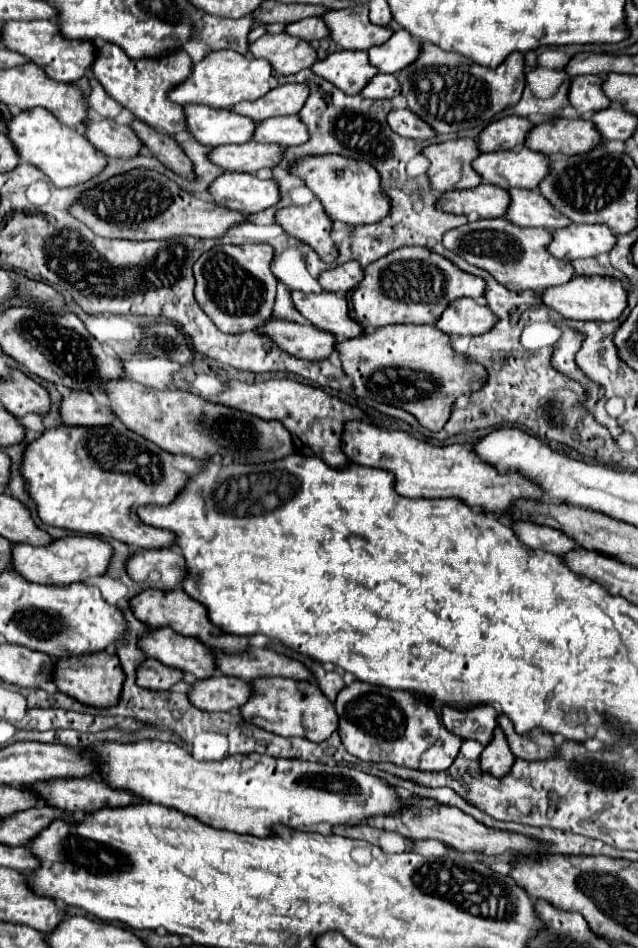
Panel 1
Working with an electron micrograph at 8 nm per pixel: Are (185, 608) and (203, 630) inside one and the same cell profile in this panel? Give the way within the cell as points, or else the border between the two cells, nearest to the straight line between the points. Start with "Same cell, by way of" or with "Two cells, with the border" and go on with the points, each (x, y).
Same cell, by way of (195, 606)

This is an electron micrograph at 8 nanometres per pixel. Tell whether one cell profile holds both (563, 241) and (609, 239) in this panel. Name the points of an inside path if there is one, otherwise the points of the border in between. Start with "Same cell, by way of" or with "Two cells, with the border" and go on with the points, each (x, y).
Same cell, by way of (585, 244)

